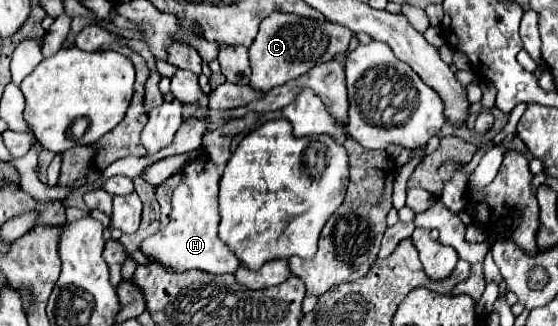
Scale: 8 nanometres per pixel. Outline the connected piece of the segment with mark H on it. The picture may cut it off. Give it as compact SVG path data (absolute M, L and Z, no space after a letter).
M199 157L199 161L189 163L181 173L181 183L173 191L173 211L171 223L147 237L141 243L141 251L167 269L185 271L185 269L201 269L213 275L235 273L239 269L239 259L229 251L229 247L219 239L219 173L217 165L209 157Z

